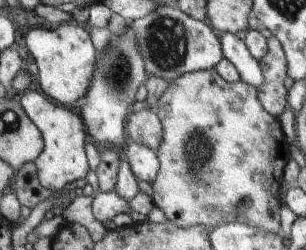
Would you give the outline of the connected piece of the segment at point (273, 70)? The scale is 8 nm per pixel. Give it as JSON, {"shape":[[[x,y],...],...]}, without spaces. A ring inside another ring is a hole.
{"shape":[[[273,37],[266,39],[266,53],[259,59],[262,72],[262,83],[255,89],[258,91],[259,102],[272,115],[278,117],[286,109],[284,79],[287,76],[287,61],[279,40]]]}

